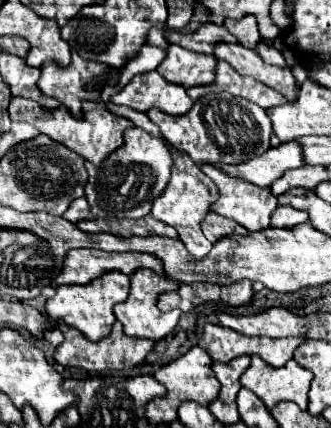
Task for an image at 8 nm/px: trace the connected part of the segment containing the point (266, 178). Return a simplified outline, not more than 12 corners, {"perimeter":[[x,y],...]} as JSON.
{"perimeter":[[295,141],[269,147],[237,165],[215,167],[253,185],[271,187],[287,169],[303,165]]}

